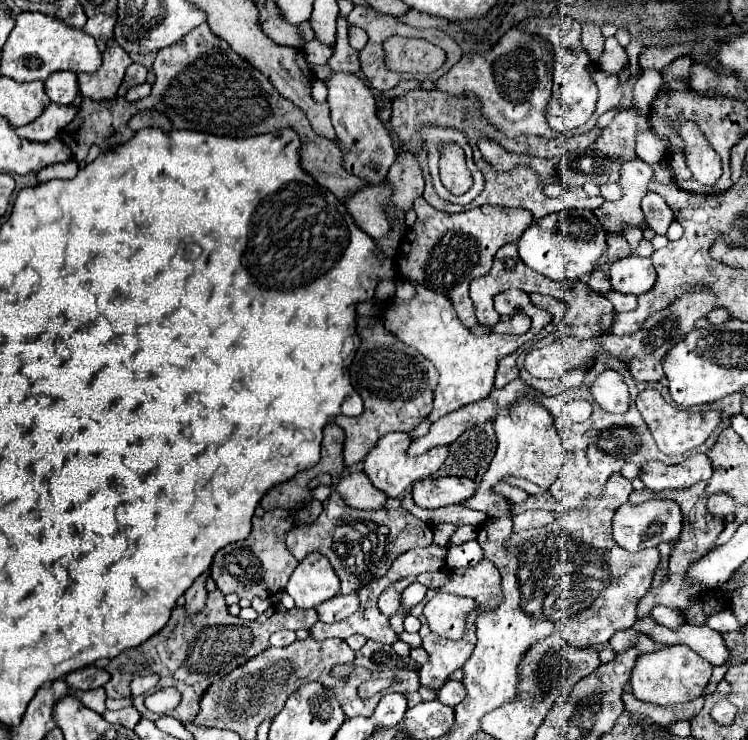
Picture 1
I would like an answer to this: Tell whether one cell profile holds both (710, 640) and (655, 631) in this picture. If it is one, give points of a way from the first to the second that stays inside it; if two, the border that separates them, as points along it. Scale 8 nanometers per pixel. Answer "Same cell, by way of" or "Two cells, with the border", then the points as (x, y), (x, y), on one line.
Same cell, by way of (683, 639)

